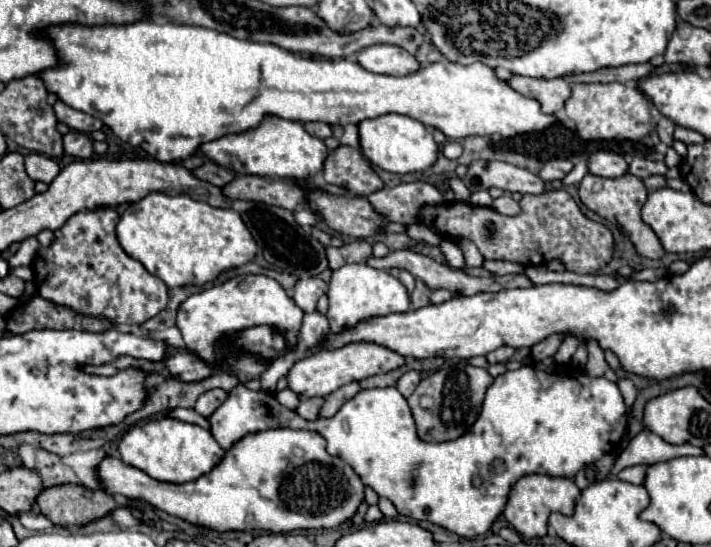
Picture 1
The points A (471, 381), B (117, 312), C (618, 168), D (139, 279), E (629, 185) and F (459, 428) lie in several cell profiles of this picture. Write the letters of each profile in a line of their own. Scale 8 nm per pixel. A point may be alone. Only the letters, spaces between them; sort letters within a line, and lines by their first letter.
A F
B D
C
E

